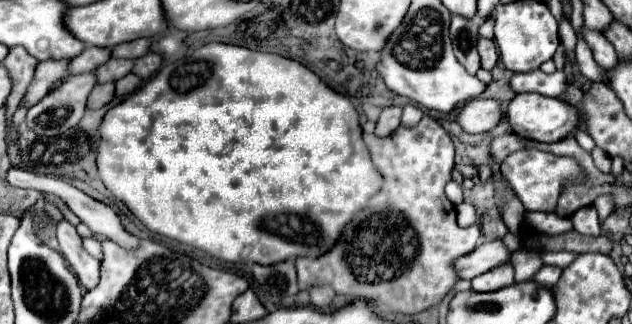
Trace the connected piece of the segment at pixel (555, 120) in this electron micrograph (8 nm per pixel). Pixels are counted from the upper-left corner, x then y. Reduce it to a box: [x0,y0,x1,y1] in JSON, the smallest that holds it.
[506,93,578,143]

